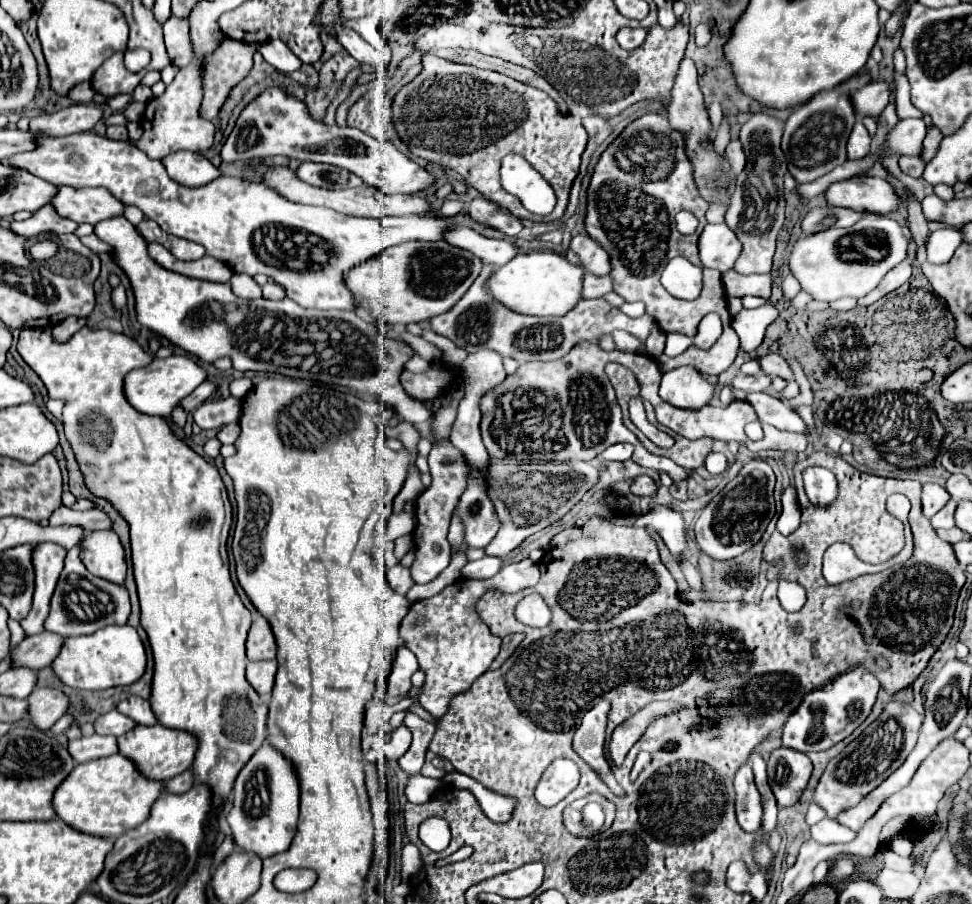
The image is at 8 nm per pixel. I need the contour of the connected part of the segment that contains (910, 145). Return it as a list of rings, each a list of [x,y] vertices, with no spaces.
[[[903,119],[889,133],[885,149],[881,157],[897,153],[897,155],[915,155],[921,151],[921,143],[925,137],[927,125],[923,119]]]

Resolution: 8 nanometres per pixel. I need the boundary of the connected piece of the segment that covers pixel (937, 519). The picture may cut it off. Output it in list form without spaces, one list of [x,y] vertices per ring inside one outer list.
[[[951,499],[951,501],[949,501],[937,515],[931,517],[931,525],[933,525],[933,529],[951,529],[951,527],[955,527],[953,513],[955,513],[955,501]]]

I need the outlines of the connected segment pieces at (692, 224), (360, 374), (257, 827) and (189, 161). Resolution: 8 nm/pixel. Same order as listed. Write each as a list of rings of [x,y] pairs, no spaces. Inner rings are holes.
[[[680,211],[675,216],[677,230],[684,235],[694,233],[699,224],[698,219],[688,211]]]
[[[123,215],[99,221],[95,225],[95,235],[113,247],[113,261],[123,269],[129,277],[133,295],[135,295],[135,313],[141,327],[149,329],[157,337],[167,339],[171,345],[187,351],[189,355],[197,357],[203,363],[215,363],[221,357],[229,357],[237,371],[261,371],[261,373],[279,373],[295,379],[309,379],[327,385],[341,385],[349,389],[357,389],[361,393],[369,393],[379,397],[381,403],[393,407],[405,421],[409,423],[423,423],[429,421],[433,411],[417,401],[411,399],[399,383],[399,375],[403,365],[415,355],[413,349],[399,339],[391,339],[377,329],[377,325],[367,323],[355,311],[321,311],[321,309],[305,309],[299,307],[291,299],[271,301],[271,299],[241,299],[235,297],[229,283],[213,283],[183,277],[179,273],[167,271],[165,267],[157,265],[149,251],[147,241],[141,237],[135,225],[131,225]]]
[[[261,745],[255,755],[241,769],[233,787],[233,807],[227,813],[227,821],[233,831],[235,843],[259,855],[261,859],[289,849],[299,815],[299,777],[295,765],[277,751],[273,745]]]
[[[191,151],[171,153],[171,157],[163,159],[163,165],[165,165],[165,169],[173,181],[177,181],[179,185],[191,187],[191,189],[207,185],[221,175],[209,163],[209,159],[205,159],[199,153],[191,153]]]

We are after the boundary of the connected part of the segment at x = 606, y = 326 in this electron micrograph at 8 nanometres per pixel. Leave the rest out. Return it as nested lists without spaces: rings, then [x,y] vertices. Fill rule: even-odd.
[[[485,265],[481,275],[475,279],[475,283],[469,287],[469,291],[457,301],[453,309],[447,313],[441,313],[433,317],[431,329],[447,339],[451,339],[457,347],[465,349],[467,353],[475,353],[481,349],[491,349],[497,351],[503,357],[517,359],[519,363],[527,361],[551,361],[559,359],[565,353],[571,351],[571,347],[583,339],[587,341],[597,341],[603,333],[611,333],[613,329],[623,329],[637,337],[639,341],[645,341],[649,333],[657,327],[651,315],[643,315],[637,319],[631,319],[623,315],[619,309],[611,307],[605,299],[583,299],[579,301],[569,313],[561,317],[529,317],[521,313],[513,313],[503,305],[497,305],[497,301],[491,301],[487,297],[487,291],[483,289],[485,279],[491,275],[491,267]]]

